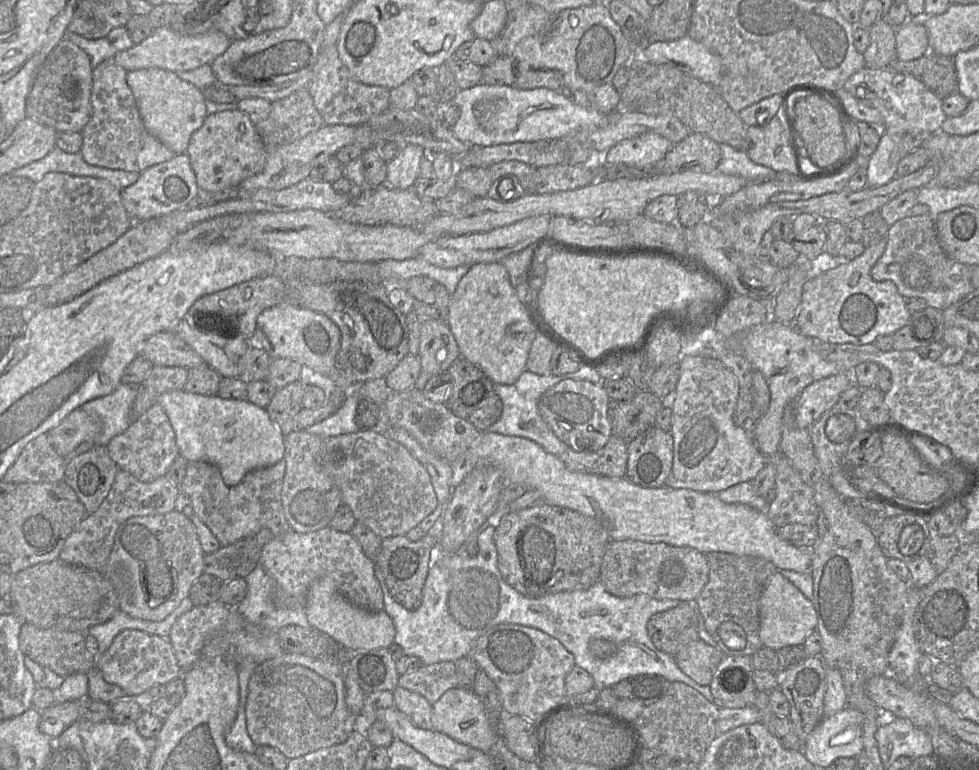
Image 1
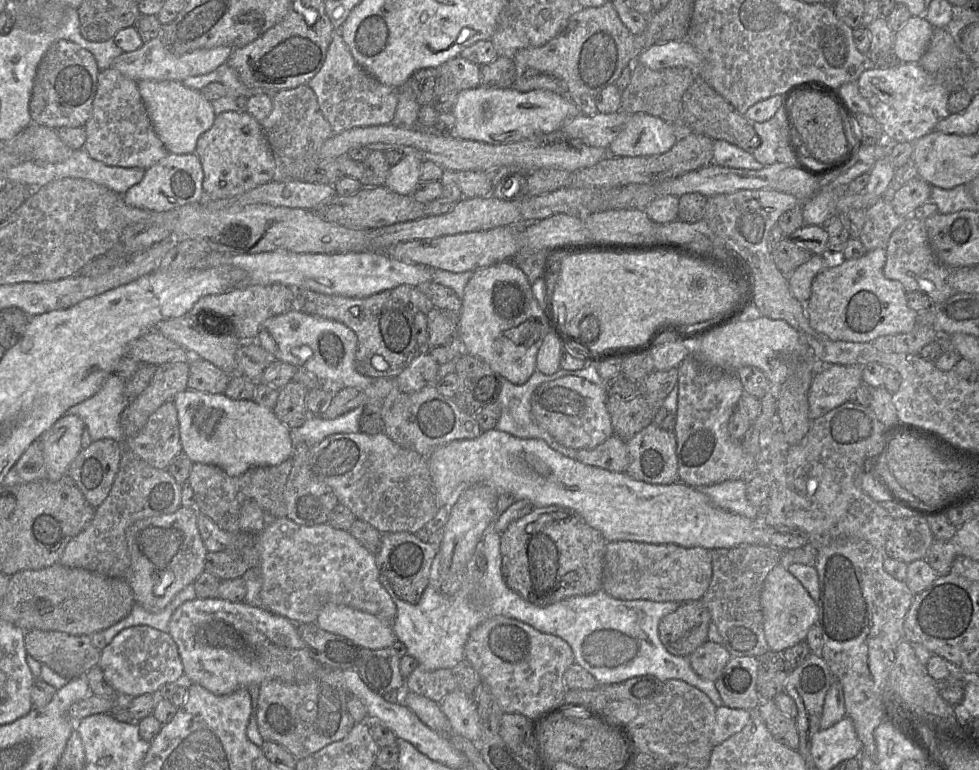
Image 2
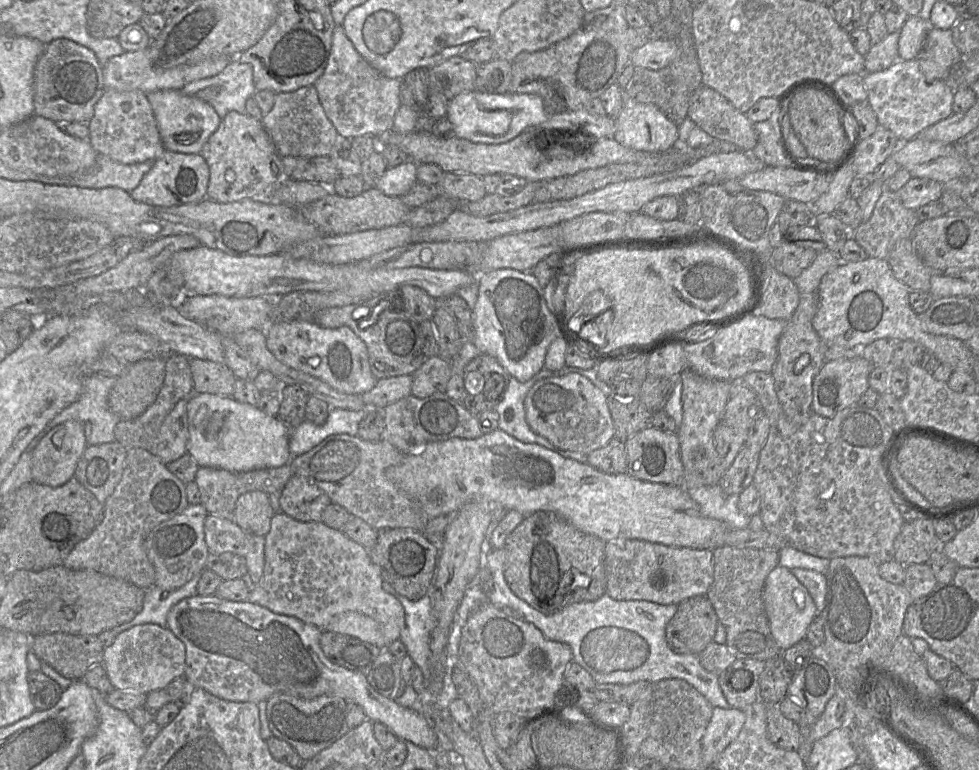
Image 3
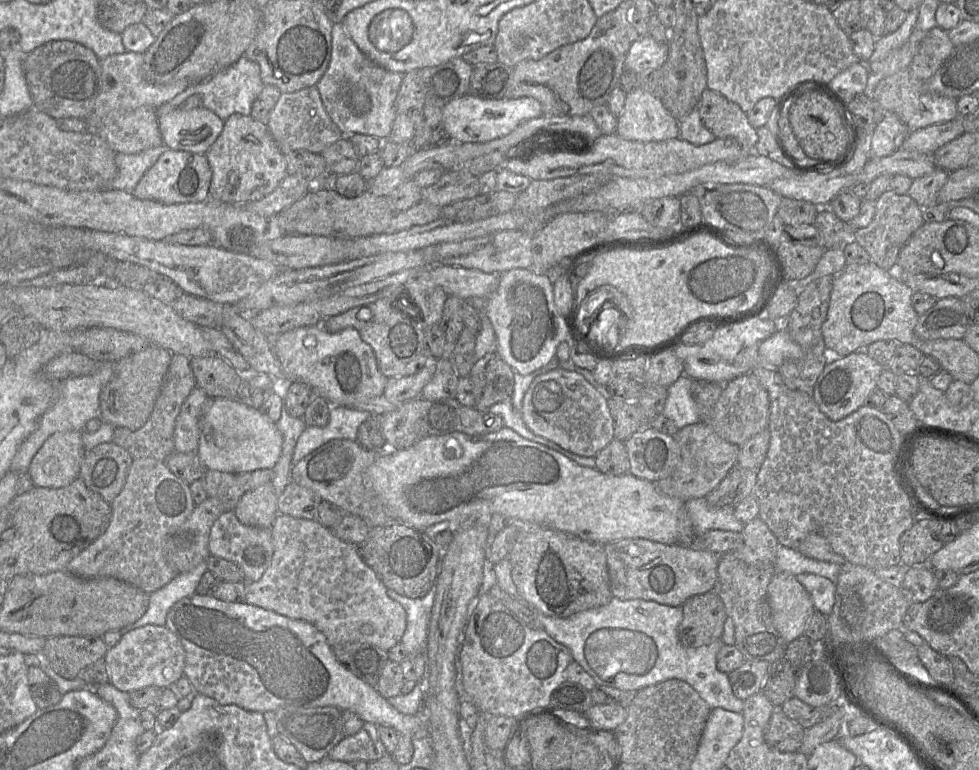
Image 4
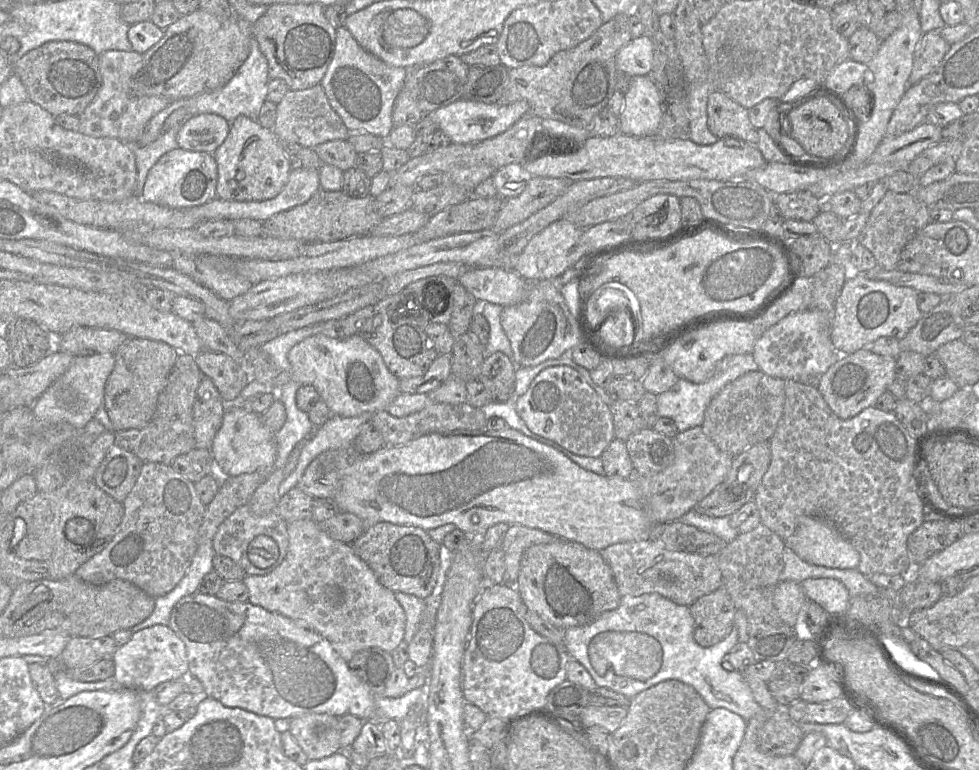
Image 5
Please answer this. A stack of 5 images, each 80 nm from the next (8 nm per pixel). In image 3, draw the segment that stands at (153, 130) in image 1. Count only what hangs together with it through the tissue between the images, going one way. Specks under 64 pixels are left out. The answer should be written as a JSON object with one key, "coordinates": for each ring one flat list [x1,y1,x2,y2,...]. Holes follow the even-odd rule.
{"coordinates":[[159,90,146,94,151,105,165,151,198,154,209,137,217,130,221,118,212,106,180,90]]}

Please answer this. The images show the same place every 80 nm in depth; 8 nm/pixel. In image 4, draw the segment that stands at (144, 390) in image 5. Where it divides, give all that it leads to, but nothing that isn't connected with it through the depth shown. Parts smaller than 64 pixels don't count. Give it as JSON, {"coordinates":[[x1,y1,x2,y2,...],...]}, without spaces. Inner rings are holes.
{"coordinates":[[149,344,145,349,114,363,113,375,100,393,102,421,114,428,138,430,147,422,159,396,173,354]]}

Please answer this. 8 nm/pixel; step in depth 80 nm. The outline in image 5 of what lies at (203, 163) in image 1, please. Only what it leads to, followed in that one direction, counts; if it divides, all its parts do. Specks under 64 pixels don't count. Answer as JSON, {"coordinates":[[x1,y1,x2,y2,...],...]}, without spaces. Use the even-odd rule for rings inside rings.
{"coordinates":[[238,116,231,124,224,142,212,153,217,163,216,197,233,201,262,201,275,197,286,185,292,170,283,144,277,135,261,126,258,120]]}

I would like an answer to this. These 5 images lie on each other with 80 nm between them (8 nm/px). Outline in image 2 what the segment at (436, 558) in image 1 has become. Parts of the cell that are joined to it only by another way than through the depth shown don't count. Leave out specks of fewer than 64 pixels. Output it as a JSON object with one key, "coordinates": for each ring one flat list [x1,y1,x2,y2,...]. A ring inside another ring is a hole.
{"coordinates":[[493,530,483,537,482,543,484,567,477,567,475,552,460,588,451,596,443,595,437,584,430,582,419,602,409,604,397,597,384,575,379,575,381,585,396,605,396,617,392,623,395,637,405,645,407,655,418,661,419,667,427,671,452,669,465,659,464,648,470,633,486,620,504,616,563,639,572,649,575,663,587,670,599,686,642,675,653,675,663,682,679,679,705,693,717,708,724,706,715,682,701,678,692,669,688,657,670,654,660,641,659,622,674,612,680,606,679,602,620,600,600,589,590,595,573,596,539,607,523,599,505,583,501,570,500,534]]}

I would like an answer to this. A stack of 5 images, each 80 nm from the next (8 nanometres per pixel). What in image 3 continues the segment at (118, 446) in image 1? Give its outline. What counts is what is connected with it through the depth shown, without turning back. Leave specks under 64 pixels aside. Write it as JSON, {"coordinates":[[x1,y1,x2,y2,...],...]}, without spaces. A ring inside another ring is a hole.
{"coordinates":[[180,400,166,416,154,443,147,450,166,465,187,453,187,400]]}

